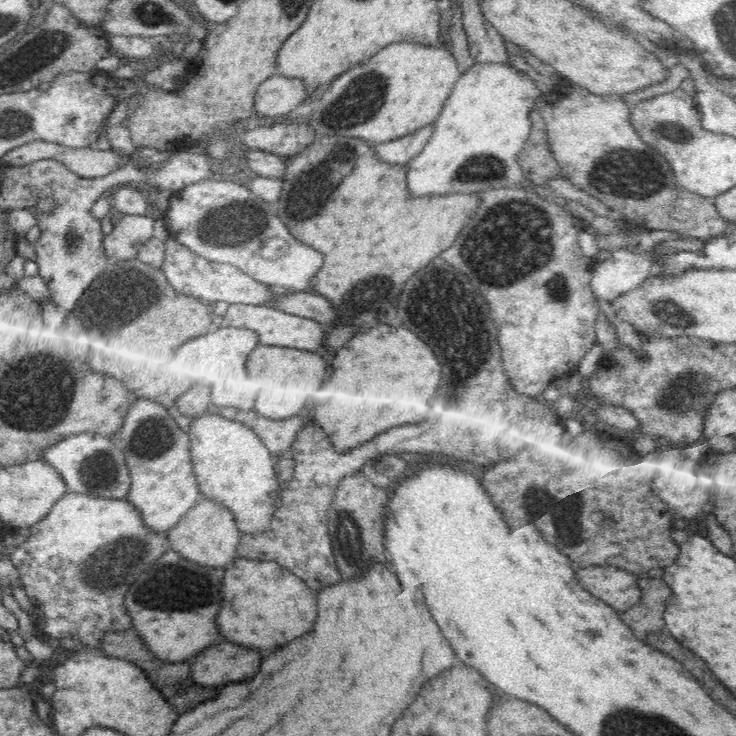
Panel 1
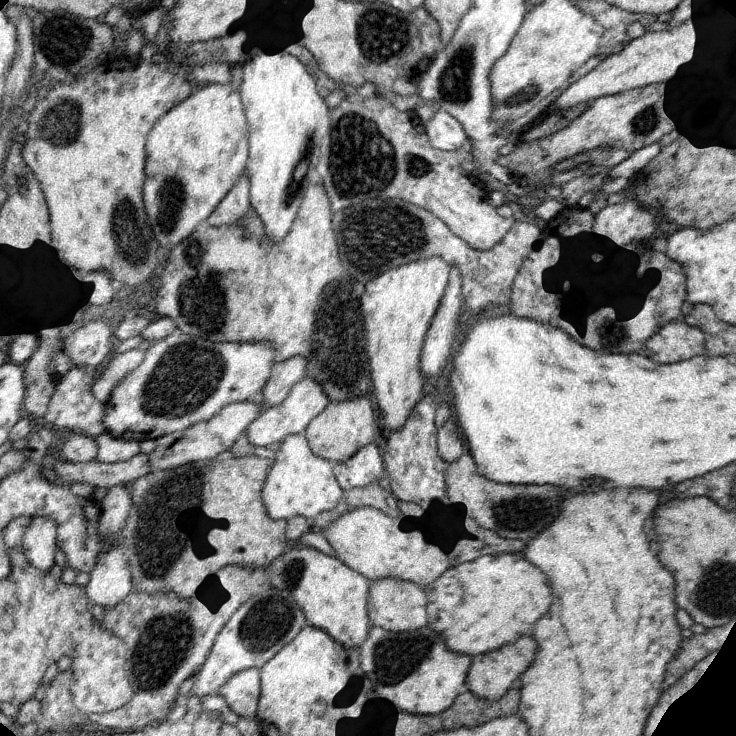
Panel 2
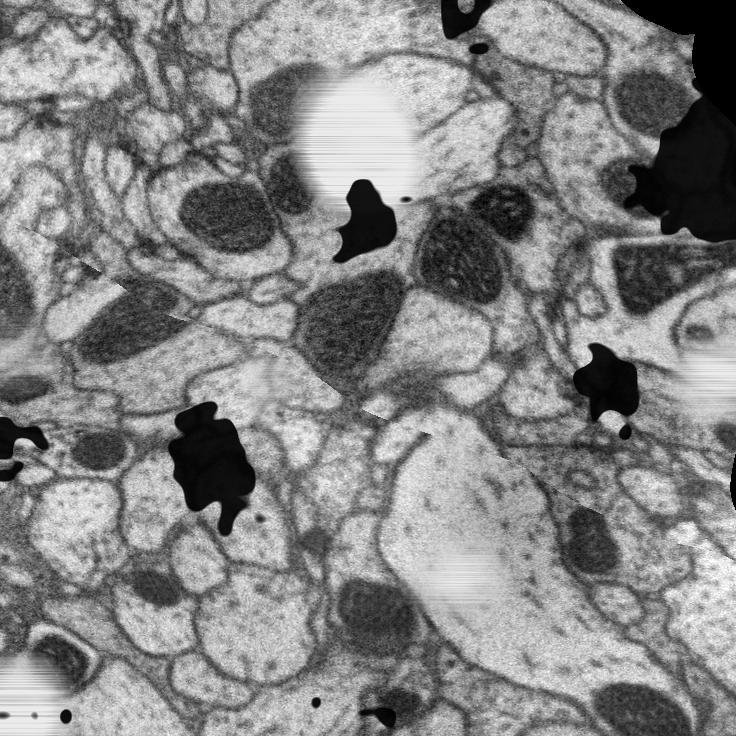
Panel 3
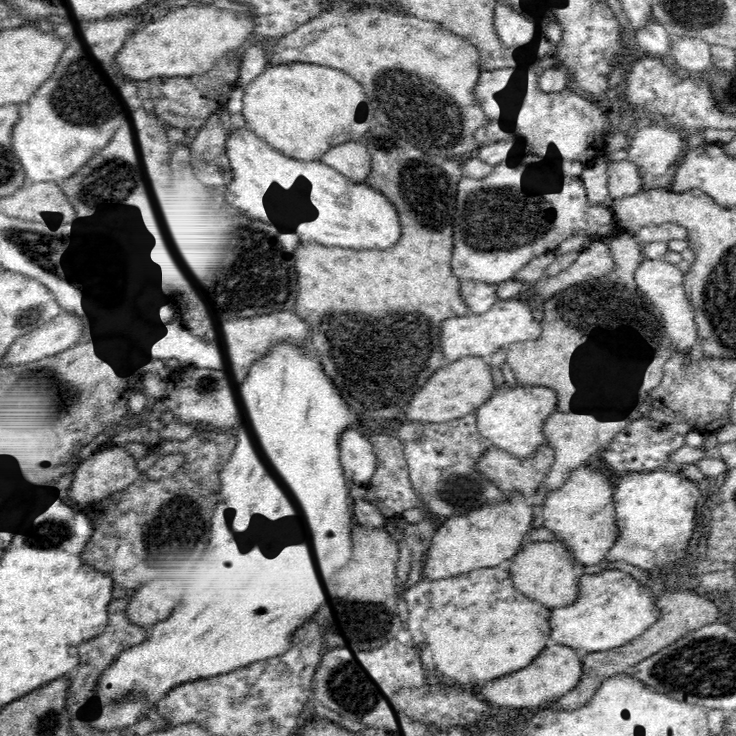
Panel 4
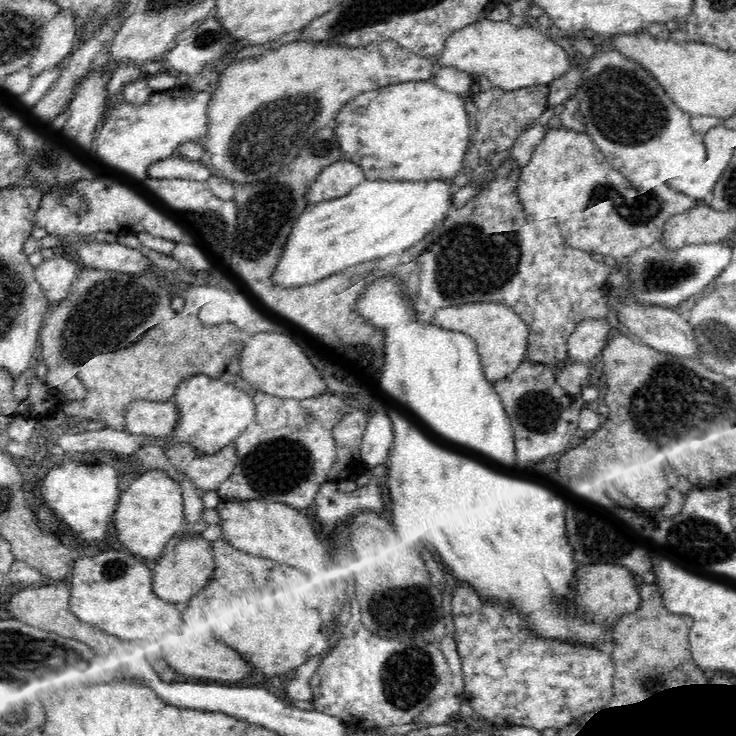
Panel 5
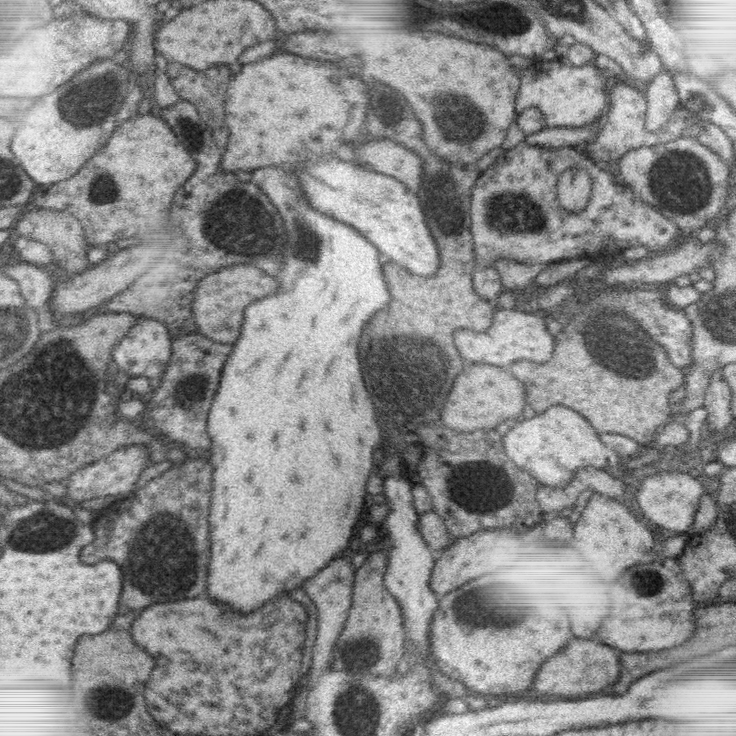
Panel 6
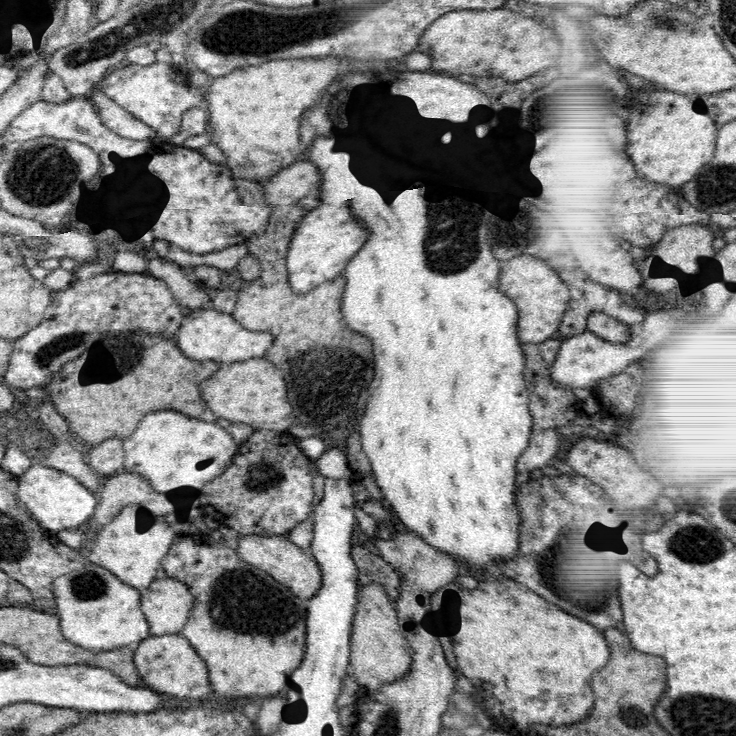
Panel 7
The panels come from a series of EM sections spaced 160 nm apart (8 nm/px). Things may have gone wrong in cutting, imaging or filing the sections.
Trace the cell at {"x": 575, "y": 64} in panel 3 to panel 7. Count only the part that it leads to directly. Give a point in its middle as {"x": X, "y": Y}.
{"x": 504, "y": 45}

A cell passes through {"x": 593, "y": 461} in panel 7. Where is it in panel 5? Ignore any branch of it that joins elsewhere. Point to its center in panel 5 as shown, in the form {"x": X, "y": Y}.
{"x": 646, "y": 483}

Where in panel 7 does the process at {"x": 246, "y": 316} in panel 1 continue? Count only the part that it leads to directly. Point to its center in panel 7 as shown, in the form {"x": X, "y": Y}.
{"x": 205, "y": 335}

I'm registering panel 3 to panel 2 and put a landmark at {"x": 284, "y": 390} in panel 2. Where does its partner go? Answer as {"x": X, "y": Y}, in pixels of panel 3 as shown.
{"x": 292, "y": 298}

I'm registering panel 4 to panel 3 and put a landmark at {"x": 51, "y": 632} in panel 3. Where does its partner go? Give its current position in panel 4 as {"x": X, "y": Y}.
{"x": 700, "y": 631}

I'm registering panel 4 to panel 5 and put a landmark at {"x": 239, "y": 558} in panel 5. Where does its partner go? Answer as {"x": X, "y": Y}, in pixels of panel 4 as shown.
{"x": 500, "y": 575}

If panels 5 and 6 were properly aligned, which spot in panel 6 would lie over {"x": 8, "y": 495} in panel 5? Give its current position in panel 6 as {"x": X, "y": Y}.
{"x": 735, "y": 503}

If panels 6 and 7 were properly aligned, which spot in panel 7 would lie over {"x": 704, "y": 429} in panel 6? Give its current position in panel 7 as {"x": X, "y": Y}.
{"x": 29, "y": 431}

